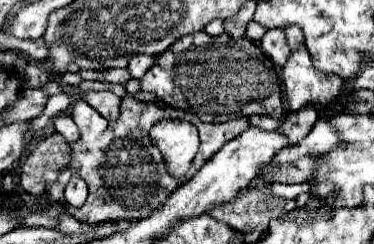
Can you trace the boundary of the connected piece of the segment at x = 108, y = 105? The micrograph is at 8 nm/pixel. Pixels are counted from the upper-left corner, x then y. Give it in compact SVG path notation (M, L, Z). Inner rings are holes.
M73 85L73 87L69 87L69 93L81 97L85 103L89 103L97 113L101 113L107 119L117 119L119 117L121 97L113 95L111 91L83 91L77 85Z

